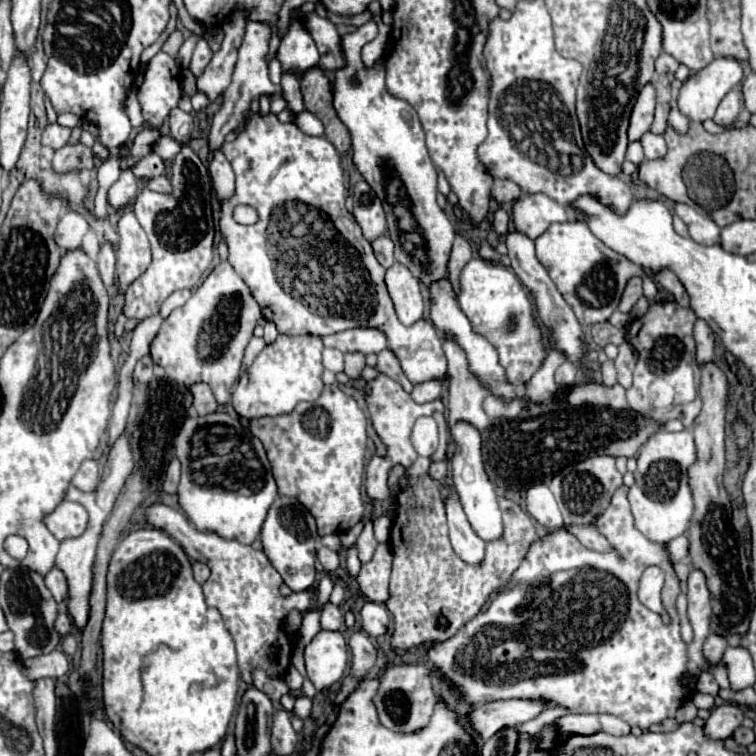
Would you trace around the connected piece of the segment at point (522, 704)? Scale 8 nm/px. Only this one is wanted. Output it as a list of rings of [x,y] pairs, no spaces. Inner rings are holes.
[[[507,699],[477,707],[471,713],[471,727],[487,741],[505,727],[517,727],[541,715],[549,703],[545,699]]]

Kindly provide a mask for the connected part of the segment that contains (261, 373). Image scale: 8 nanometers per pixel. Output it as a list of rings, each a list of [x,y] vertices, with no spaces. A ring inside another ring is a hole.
[[[279,335],[277,341],[269,343],[251,363],[251,367],[247,367],[247,383],[237,385],[231,399],[233,409],[243,419],[257,419],[265,415],[291,413],[299,401],[315,401],[323,389],[321,351],[323,343],[319,337]]]

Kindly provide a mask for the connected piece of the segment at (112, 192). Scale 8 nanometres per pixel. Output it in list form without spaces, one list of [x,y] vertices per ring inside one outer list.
[[[129,169],[121,171],[119,181],[109,189],[109,205],[113,209],[121,209],[129,205],[137,195],[137,185],[139,185],[139,179]]]

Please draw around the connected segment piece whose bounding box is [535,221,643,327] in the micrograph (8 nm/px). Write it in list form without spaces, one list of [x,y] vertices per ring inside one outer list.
[[[585,221],[551,225],[551,229],[543,233],[543,237],[535,239],[535,249],[541,265],[549,271],[559,293],[575,311],[575,317],[583,327],[607,321],[617,309],[627,281],[635,275],[643,275],[643,269],[639,265],[635,269],[635,263],[605,247],[603,241],[599,241],[585,227]]]

